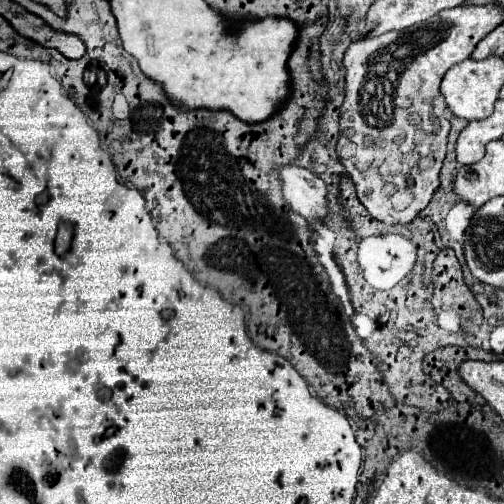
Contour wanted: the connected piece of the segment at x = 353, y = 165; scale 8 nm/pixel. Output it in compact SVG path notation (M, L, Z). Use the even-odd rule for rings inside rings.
M458 6L442 10L436 16L418 22L400 32L388 32L378 38L356 40L344 52L346 86L340 108L340 134L336 152L346 174L356 184L356 192L366 210L386 224L408 224L424 210L440 186L438 174L446 156L450 122L440 96L440 80L448 68L470 58L474 46L496 26L502 24L498 6Z

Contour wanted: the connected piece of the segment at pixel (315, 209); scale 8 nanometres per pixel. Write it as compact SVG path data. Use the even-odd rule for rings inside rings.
M286 164L280 170L284 200L290 208L304 216L322 220L326 216L326 184L306 168Z

